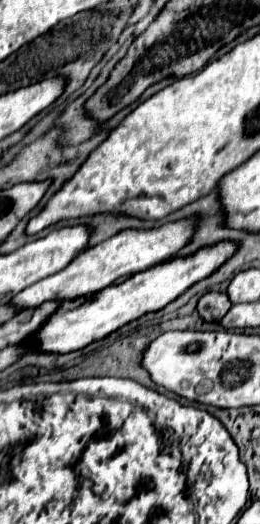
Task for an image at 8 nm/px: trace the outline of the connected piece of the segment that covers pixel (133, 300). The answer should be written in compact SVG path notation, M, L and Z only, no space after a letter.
M223 241L223 245L209 245L209 249L199 249L197 253L193 253L193 257L173 257L169 261L155 265L153 269L135 273L123 283L101 289L101 293L65 301L61 309L55 315L51 315L49 321L31 337L31 341L39 347L39 351L49 353L69 353L83 349L91 341L107 337L121 325L131 323L145 313L163 309L165 305L175 301L181 293L185 293L185 289L215 273L219 265L233 257L233 251L237 251L233 241Z

